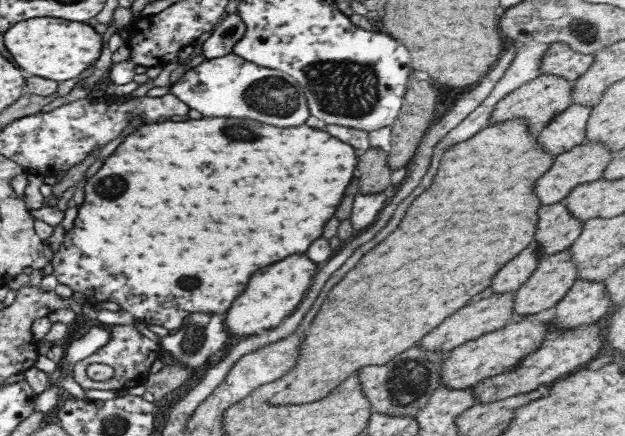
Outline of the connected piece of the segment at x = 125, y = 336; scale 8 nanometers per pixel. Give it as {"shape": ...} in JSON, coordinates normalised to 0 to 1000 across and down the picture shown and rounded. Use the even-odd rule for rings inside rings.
{"shape":[[[184,745],[174,755],[176,778],[157,800],[144,803],[142,812],[120,833],[115,846],[115,865],[122,878],[133,892],[157,894],[194,894],[218,883],[227,883],[237,862],[242,860],[242,839],[254,828],[258,789],[250,789],[243,778],[227,766],[214,745]],[[147,835],[176,839],[179,844],[179,865],[170,874],[150,874],[139,858],[139,842]]]}

